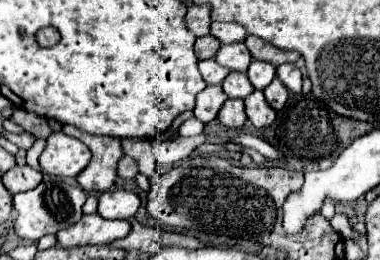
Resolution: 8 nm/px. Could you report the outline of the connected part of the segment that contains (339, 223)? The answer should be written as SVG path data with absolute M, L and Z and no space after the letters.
M336 212L336 214L332 216L332 220L330 220L330 226L332 226L336 232L340 232L344 238L358 240L358 232L354 232L354 230L352 230L352 226L350 226L348 218L346 218L344 214L340 214L340 212Z

